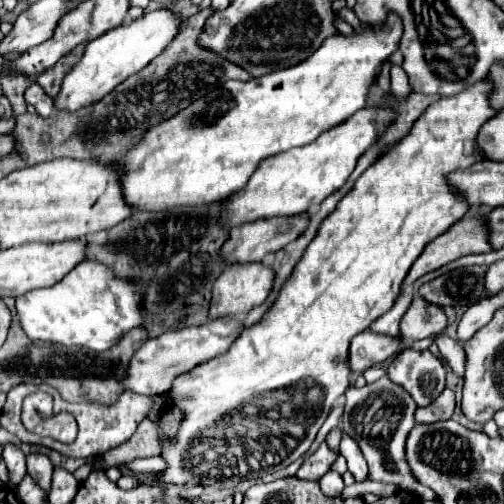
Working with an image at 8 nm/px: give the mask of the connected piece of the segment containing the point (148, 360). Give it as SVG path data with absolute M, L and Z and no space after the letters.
M216 318L202 326L188 326L184 330L166 332L158 338L152 338L140 350L136 350L136 354L130 362L124 386L126 386L126 390L138 392L138 394L148 394L148 396L164 394L172 388L172 382L180 374L192 370L194 366L198 366L206 360L212 360L212 358L224 354L230 348L230 344L236 340L236 336L240 336L242 330L244 330L242 320Z

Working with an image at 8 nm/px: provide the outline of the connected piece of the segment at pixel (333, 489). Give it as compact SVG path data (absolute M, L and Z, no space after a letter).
M332 470L326 472L326 474L320 478L320 488L322 488L322 492L324 492L326 496L332 496L332 498L340 496L342 490L344 490L342 476L340 476L338 472L332 472Z

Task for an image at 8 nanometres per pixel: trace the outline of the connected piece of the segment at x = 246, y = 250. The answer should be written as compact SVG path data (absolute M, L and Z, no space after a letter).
M296 214L296 216L274 216L274 218L260 218L256 222L248 222L248 224L240 224L236 228L230 230L230 238L228 242L222 246L224 258L228 260L228 264L236 264L236 262L262 262L266 254L278 252L280 248L284 248L284 244L290 244L292 240L296 240L296 236L300 236L300 232L304 232L308 228L308 214Z

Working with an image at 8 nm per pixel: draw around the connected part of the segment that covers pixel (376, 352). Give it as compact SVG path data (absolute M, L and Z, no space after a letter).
M364 330L352 338L350 368L352 368L352 372L364 372L366 368L380 364L386 358L396 356L406 348L408 348L408 344L398 336Z

